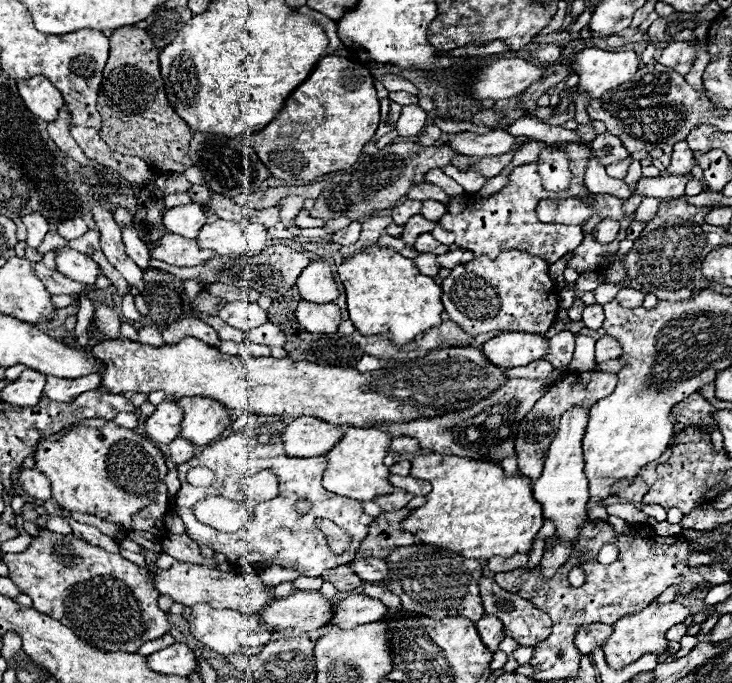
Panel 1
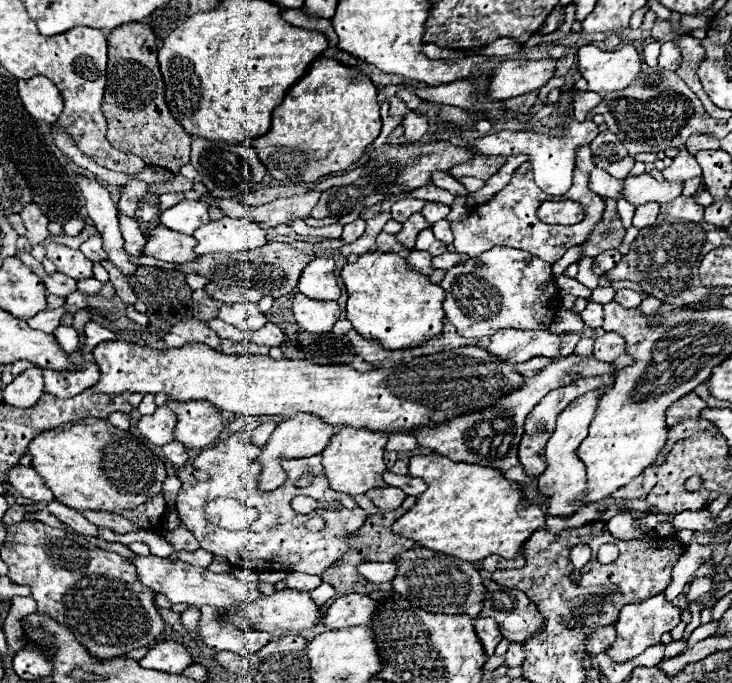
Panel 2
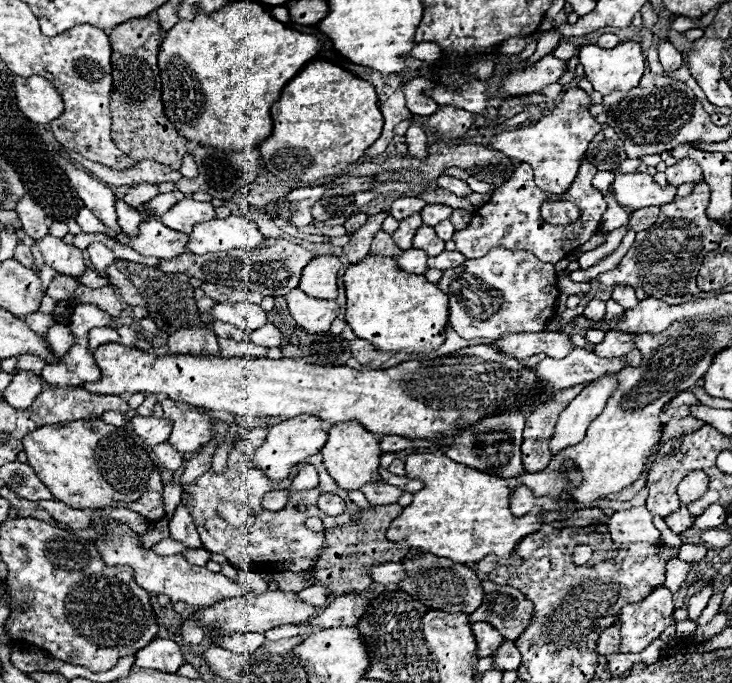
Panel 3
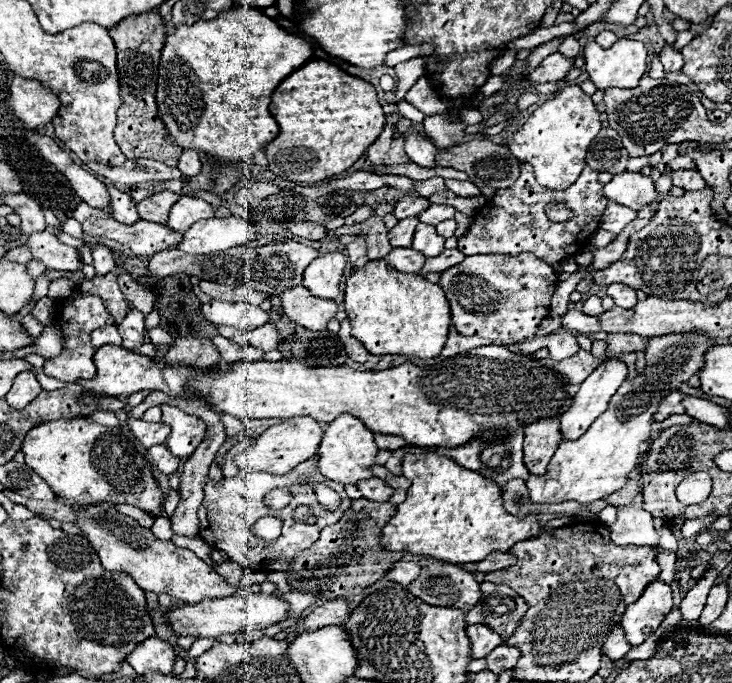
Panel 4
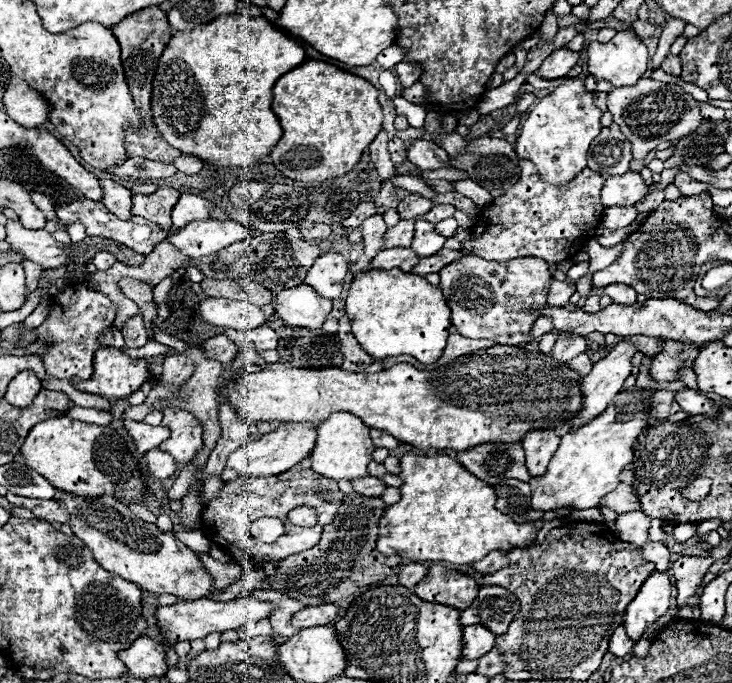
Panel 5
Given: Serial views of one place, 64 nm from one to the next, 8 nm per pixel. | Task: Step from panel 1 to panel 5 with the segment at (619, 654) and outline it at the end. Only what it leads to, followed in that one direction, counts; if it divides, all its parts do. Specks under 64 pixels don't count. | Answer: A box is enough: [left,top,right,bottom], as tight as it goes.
[624,572,670,642]

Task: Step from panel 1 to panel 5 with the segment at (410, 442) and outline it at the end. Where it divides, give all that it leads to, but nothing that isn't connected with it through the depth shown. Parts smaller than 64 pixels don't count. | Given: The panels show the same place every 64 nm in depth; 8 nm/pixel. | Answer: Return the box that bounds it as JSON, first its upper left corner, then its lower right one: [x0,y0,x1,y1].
[372,430,400,450]

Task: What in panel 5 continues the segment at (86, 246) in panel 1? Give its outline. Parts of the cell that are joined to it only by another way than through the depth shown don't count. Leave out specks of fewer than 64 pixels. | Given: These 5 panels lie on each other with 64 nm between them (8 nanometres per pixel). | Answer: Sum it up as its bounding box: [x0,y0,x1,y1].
[92,252,116,270]

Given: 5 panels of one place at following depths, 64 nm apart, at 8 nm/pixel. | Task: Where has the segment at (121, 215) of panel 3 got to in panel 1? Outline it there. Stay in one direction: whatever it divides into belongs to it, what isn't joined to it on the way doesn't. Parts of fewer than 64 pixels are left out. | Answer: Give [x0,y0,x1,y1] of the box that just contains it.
[122,228,150,270]

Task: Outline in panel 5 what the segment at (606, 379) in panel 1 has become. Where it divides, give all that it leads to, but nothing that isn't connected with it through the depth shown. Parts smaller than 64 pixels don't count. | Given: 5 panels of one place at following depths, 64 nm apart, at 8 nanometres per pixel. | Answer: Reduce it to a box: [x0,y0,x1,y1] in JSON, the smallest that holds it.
[524,430,560,476]

